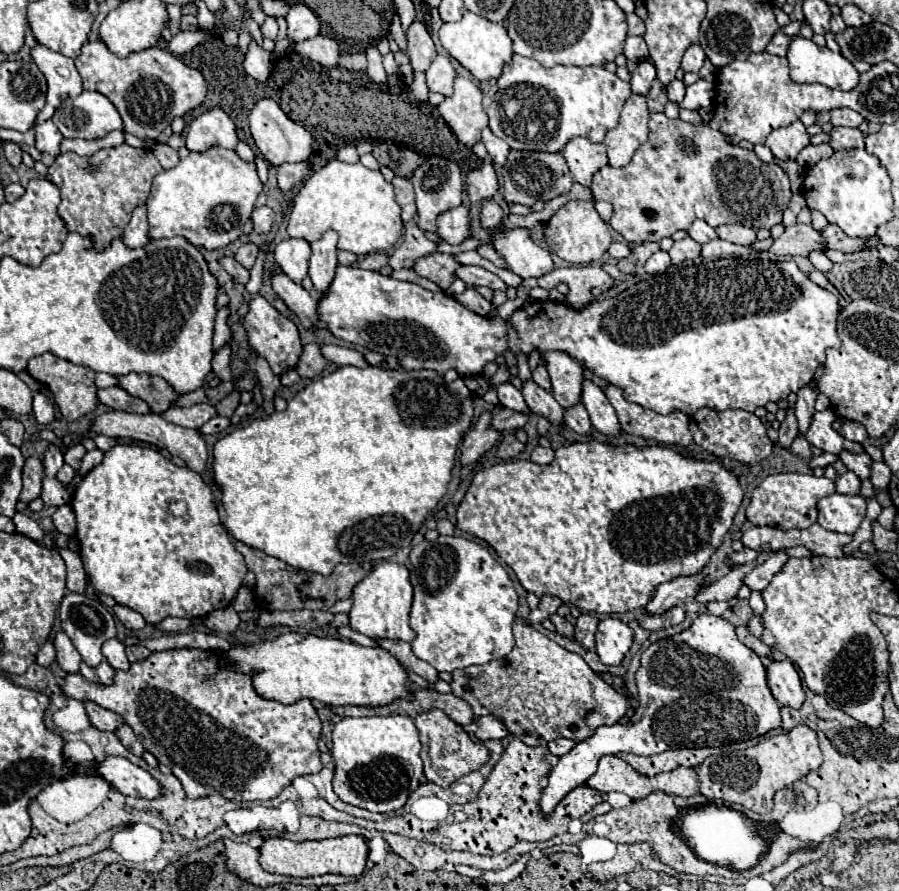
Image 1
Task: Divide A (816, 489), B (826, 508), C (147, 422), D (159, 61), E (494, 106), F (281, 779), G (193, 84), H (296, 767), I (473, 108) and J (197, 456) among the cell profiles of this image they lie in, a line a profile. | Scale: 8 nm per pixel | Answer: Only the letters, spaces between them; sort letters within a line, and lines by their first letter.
A
B
C J
D G
E
F H
I

